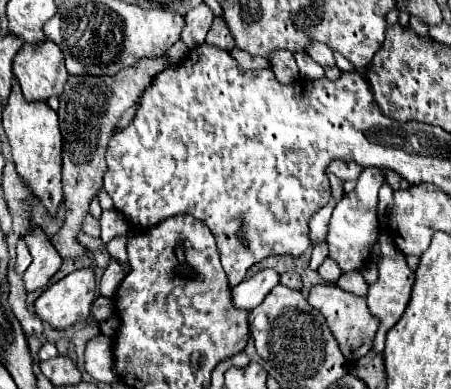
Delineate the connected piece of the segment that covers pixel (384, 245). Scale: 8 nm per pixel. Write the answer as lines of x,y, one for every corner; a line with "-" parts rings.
381,231
381,259
379,259
379,279
369,287
367,293
367,305
373,311
373,315
377,315
381,319
381,327
375,335
373,341
373,353
383,353
385,349
385,335
387,331
399,321
399,317
403,315
409,295
411,295
411,285
413,285
413,271
407,267
405,263
405,255
401,251
397,251
391,235
387,231

